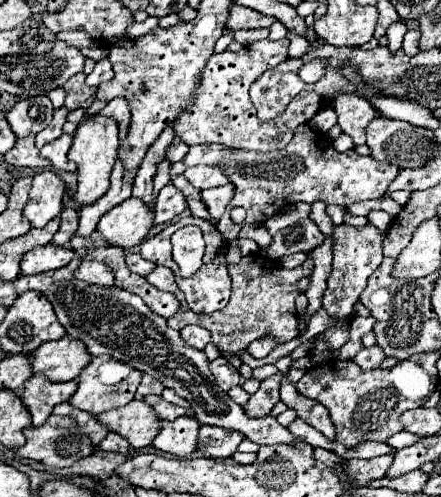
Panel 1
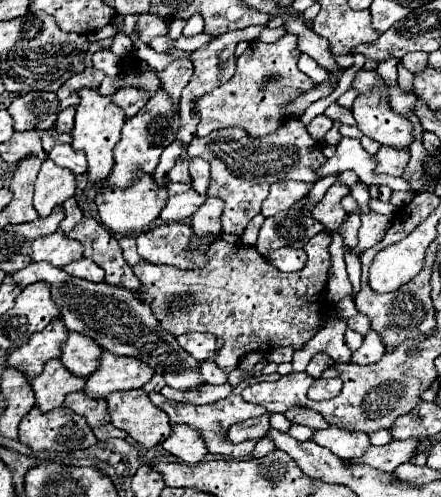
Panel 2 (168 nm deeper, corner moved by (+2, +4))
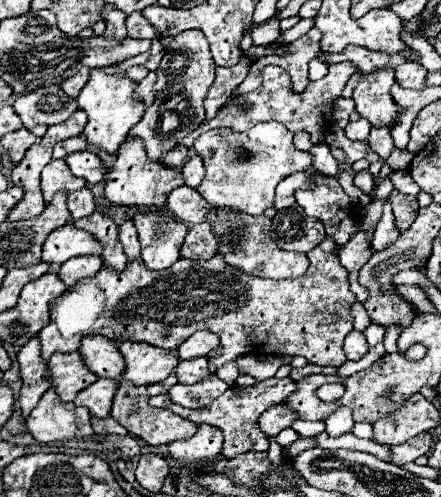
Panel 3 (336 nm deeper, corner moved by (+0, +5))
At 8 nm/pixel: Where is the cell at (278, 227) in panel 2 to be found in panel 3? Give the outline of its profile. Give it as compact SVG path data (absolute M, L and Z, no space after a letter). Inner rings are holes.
M299 206L279 210L273 216L271 238L283 250L309 252L325 238L325 228L319 220L313 220L301 212Z

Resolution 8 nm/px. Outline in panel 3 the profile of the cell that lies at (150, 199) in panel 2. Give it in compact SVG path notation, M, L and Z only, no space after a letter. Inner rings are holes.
M127 138L115 154L107 154L105 150L97 150L97 154L111 166L111 172L105 178L105 198L111 204L163 206L167 202L167 194L185 184L179 170L169 168L159 160L151 160L145 152L145 144L139 138Z

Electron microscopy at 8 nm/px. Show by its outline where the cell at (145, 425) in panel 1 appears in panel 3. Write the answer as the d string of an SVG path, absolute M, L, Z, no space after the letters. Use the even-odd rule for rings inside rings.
M121 380L117 394L113 398L113 408L111 408L111 416L115 420L119 420L121 426L127 428L127 432L131 436L143 438L147 444L151 446L159 446L159 444L171 444L175 440L183 440L189 438L197 432L197 424L193 424L191 420L185 420L169 410L161 410L161 408L151 408L149 406L149 394L147 394L147 386L135 386L129 380Z

